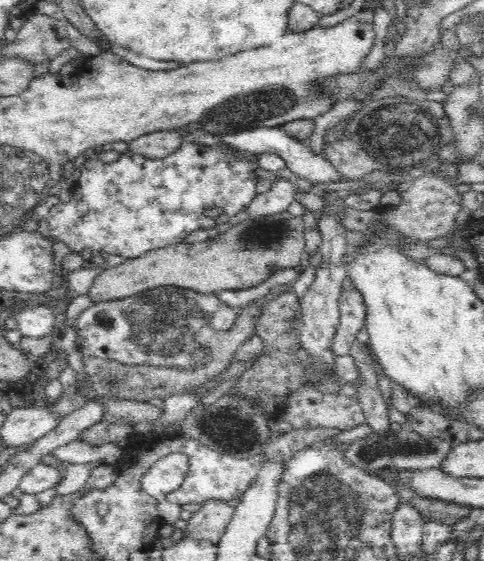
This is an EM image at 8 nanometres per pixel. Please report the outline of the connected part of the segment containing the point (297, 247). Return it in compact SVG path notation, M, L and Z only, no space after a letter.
M285 211L280 215L273 215L259 221L243 221L237 227L231 227L225 233L219 233L215 239L205 242L189 245L181 242L179 245L165 247L165 249L157 251L149 251L141 257L122 261L120 264L104 266L97 279L94 279L93 285L90 287L89 298L91 305L107 304L110 302L119 302L133 295L139 295L143 291L149 291L157 287L177 286L190 290L201 292L205 295L213 295L227 291L227 289L251 289L261 285L267 281L271 275L283 271L283 269L291 269L297 267L301 263L301 257L305 253L305 221L300 216L293 216Z

